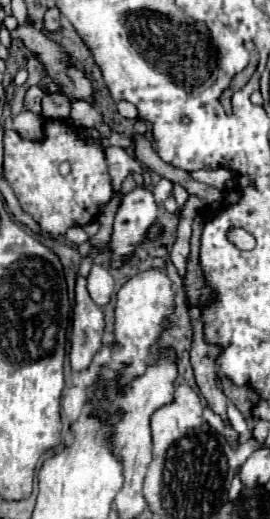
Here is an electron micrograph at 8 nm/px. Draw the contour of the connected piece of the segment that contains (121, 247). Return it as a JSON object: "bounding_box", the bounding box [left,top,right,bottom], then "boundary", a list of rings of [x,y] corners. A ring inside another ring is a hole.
{"bounding_box":[110,187,158,267],"boundary":[[[136,187],[130,193],[120,193],[118,197],[120,205],[114,217],[114,231],[110,239],[114,267],[120,267],[120,259],[130,255],[136,243],[146,239],[146,229],[158,219],[158,205],[150,189]]]}

